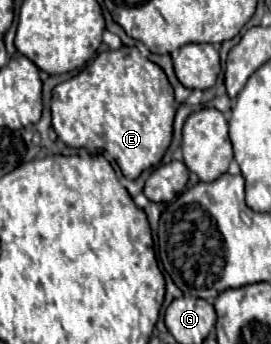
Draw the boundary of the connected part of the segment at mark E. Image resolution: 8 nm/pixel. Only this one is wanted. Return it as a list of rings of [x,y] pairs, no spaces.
[[[129,46],[101,52],[77,76],[57,84],[53,88],[53,100],[51,100],[53,130],[57,132],[57,136],[67,146],[86,147],[91,153],[102,151],[107,159],[115,160],[121,172],[131,180],[135,180],[143,170],[153,168],[161,162],[165,150],[171,144],[175,108],[177,108],[177,102],[173,98],[173,88],[165,72],[155,62],[141,56],[137,48],[129,48]]]

